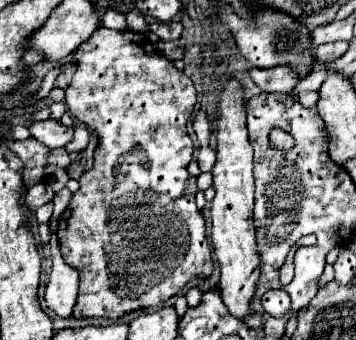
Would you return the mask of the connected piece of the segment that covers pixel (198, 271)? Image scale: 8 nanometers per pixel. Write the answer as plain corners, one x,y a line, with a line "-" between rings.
100,26
96,30
96,34
86,40
84,44
78,46
76,50
76,60
78,60
78,70
72,78
72,84
66,88
66,106
70,110
72,116
76,116
80,122
84,122
90,130
98,132
100,136
100,144
96,148
94,154
94,164
90,170
86,170
82,174
80,182
80,190
72,196
68,208
64,210
64,214
60,216
60,224
58,224
58,240
60,240
60,252
62,258
66,260
68,266
74,266
78,270
80,276
80,294
78,294
78,304
74,306
74,318
122,318
124,314
130,314
134,310
142,310
142,308
150,308
150,306
158,306
160,302
166,302
168,298
176,296
188,282
196,282
196,280
206,280
212,270
214,270
214,262
212,262
212,252
210,246
206,242
206,226
204,226
204,216
196,206
196,176
188,174
188,164
192,160
194,154
194,142
190,140
188,132
186,132
186,122
190,118
190,114
194,112
194,104
196,104
196,90
192,80
174,68
174,64
170,60
166,60
162,54
156,52
156,48
152,46
152,42
148,40
146,34
138,34
138,32
118,32
118,30
108,30
104,26

